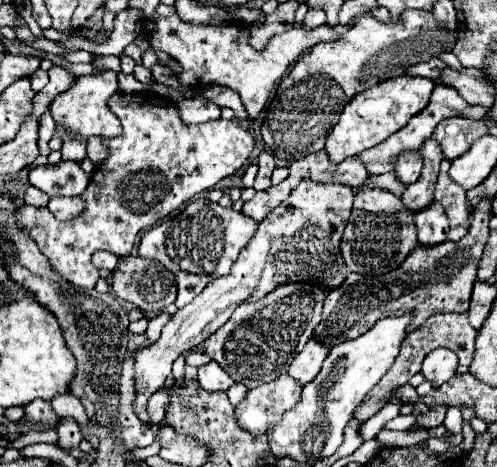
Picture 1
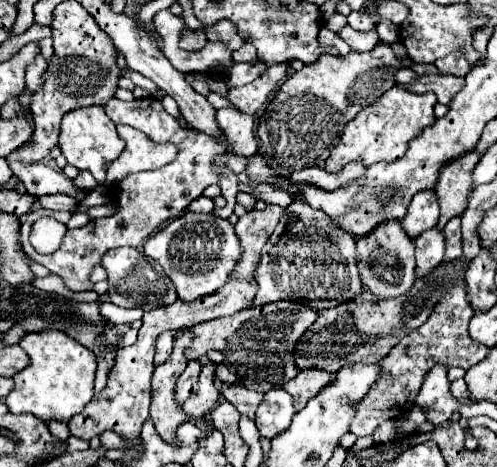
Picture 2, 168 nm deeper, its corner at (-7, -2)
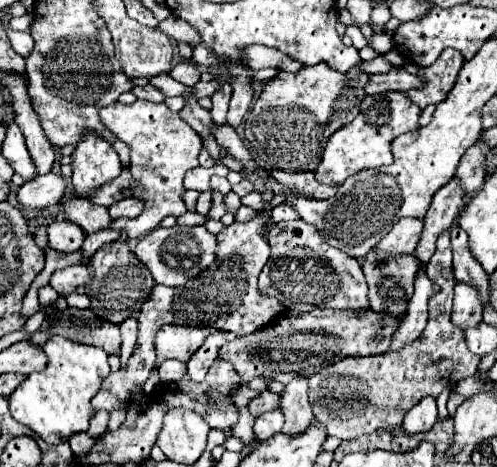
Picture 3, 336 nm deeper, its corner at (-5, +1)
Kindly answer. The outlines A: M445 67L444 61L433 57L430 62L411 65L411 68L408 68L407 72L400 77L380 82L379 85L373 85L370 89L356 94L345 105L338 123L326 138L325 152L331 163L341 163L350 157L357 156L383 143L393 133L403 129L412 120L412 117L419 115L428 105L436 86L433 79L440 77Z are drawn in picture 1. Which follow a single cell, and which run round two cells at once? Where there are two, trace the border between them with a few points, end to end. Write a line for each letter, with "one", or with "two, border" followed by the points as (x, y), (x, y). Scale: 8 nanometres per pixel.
A: two, border (404, 74), (423, 76), (432, 80)

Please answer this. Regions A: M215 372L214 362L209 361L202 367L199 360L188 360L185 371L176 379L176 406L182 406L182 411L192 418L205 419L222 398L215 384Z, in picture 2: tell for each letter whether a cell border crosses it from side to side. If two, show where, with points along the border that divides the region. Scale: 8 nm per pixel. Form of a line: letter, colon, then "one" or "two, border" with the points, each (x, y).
A: two, border (202, 367), (197, 377), (196, 390), (182, 405)

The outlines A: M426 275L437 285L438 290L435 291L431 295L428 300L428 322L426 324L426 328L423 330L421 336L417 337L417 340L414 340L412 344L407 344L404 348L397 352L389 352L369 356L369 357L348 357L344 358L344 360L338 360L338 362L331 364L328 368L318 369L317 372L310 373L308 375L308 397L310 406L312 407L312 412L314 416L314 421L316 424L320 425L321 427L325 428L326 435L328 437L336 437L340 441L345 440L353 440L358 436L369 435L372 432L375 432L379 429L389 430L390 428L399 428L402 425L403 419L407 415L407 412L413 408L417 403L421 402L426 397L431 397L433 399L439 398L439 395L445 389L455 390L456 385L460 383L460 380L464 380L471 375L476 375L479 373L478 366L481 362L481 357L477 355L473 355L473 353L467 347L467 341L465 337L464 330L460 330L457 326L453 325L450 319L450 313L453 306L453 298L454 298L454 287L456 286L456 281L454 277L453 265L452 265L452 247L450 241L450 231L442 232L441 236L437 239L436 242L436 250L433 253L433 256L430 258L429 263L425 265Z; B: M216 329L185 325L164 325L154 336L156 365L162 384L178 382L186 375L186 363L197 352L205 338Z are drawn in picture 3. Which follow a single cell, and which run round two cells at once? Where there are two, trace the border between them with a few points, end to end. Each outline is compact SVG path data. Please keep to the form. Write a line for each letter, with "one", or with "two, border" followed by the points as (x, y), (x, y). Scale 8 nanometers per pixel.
A: one
B: two, border (185, 363), (177, 359), (165, 358), (157, 366)

